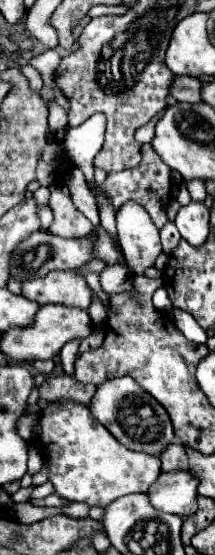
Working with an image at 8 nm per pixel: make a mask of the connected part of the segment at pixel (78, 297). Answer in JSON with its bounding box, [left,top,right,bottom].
[22,270,92,308]

